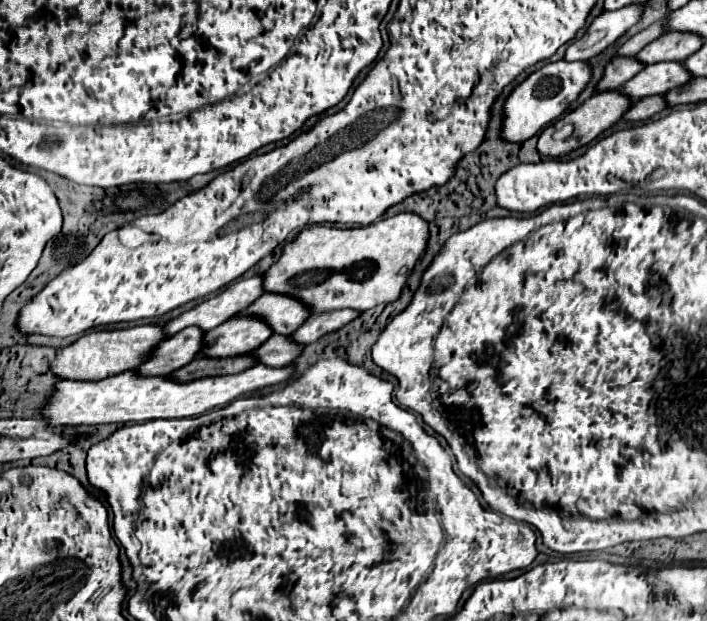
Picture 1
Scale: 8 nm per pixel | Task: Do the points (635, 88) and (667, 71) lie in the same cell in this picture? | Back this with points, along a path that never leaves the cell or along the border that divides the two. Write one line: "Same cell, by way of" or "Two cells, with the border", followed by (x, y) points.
Same cell, by way of (653, 84)

